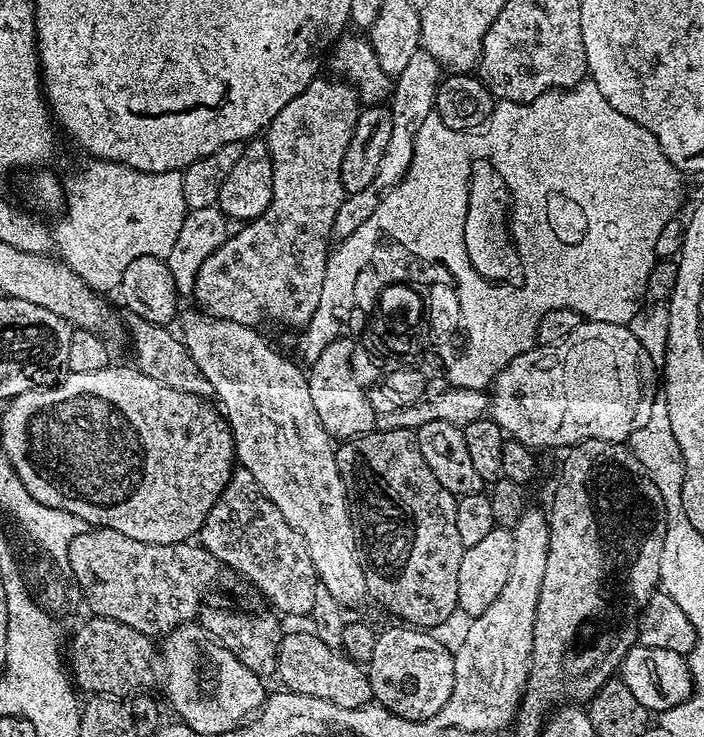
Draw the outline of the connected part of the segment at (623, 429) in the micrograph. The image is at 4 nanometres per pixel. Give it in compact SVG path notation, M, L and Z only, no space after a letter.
M585 319L561 344L545 344L534 346L529 352L518 354L514 362L510 362L496 375L490 385L490 419L495 422L511 439L522 443L531 450L538 448L560 448L567 450L573 444L580 444L583 440L614 440L627 441L636 426L643 426L646 418L650 418L650 406L658 398L658 364L645 348L640 347L640 340L625 325L611 324L601 320Z

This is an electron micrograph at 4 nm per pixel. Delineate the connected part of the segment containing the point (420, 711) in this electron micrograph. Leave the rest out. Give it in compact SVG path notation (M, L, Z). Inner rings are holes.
M396 626L379 633L374 642L374 656L366 665L368 681L372 687L375 703L381 704L388 712L407 720L429 720L436 716L450 698L454 690L454 652L440 640L435 640L433 633L415 626Z

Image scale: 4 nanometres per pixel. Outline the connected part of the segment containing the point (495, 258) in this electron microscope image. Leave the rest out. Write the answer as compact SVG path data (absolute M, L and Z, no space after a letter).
M476 159L469 176L469 200L466 223L463 226L463 240L466 242L467 256L480 276L490 282L508 282L519 273L520 256L511 242L508 225L510 197L502 176L486 159Z

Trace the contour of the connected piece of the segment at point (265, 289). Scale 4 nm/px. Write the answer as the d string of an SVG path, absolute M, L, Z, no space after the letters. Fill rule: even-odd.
M317 78L311 80L306 86L306 90L302 90L302 94L298 94L298 98L290 98L290 102L286 102L286 106L282 106L282 110L278 110L278 114L273 118L272 123L266 129L266 139L268 141L268 149L270 150L270 162L272 163L272 197L270 198L270 206L266 206L264 213L257 220L249 220L243 226L229 235L228 240L222 242L220 246L204 262L201 269L197 272L196 287L194 291L194 299L196 298L198 308L201 312L209 314L210 317L216 317L217 320L232 320L234 323L242 323L251 326L260 326L263 320L273 320L276 324L281 324L284 328L303 329L305 324L310 322L310 318L314 314L314 310L318 310L318 298L322 298L322 282L326 278L326 266L328 265L328 253L330 251L330 243L333 239L332 227L334 226L334 218L338 214L338 206L342 206L345 198L344 187L340 181L340 167L342 166L342 154L346 154L346 146L350 146L350 134L354 134L354 126L360 117L362 101L356 95L355 88L350 84L344 83L339 78Z

